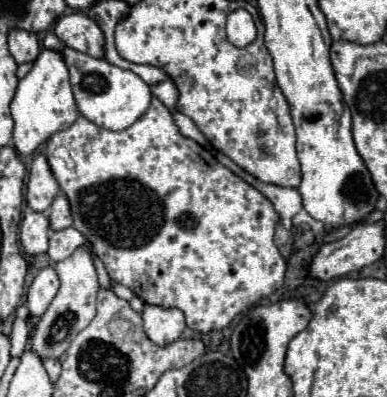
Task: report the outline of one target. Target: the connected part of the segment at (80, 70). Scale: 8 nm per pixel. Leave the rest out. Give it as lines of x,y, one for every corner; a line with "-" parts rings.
46,33
42,43
46,49
62,53
64,63
70,71
70,83
72,83
78,111
88,121
96,123
98,127
110,129
110,131
122,131
122,129
130,127
134,121
138,121
146,113
146,109
150,107
150,101
152,101
150,85
144,83
136,73
120,69
104,59
96,59
96,57
84,55
76,49
70,49
54,33

